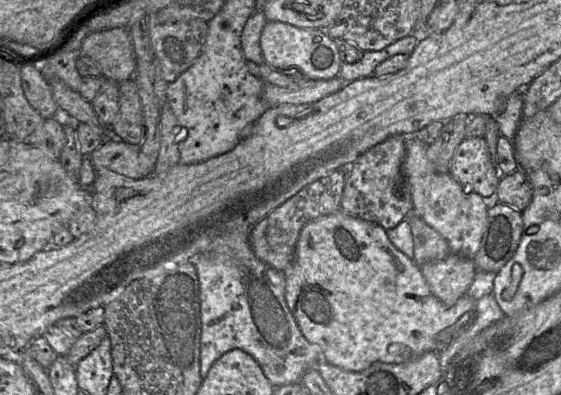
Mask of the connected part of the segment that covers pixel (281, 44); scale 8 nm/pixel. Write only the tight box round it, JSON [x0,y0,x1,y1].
[260,21,342,80]

